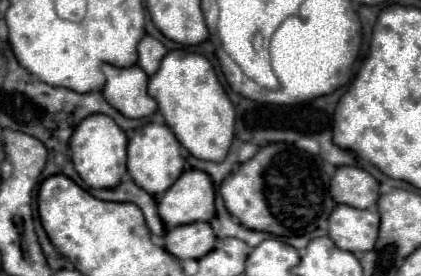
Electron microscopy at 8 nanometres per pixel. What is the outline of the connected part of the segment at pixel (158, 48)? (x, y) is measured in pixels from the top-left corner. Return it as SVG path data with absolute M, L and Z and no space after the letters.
M146 34L142 38L142 42L138 44L138 66L142 66L142 70L146 70L146 74L152 76L158 70L166 52L168 50L164 48L164 44L160 40Z

